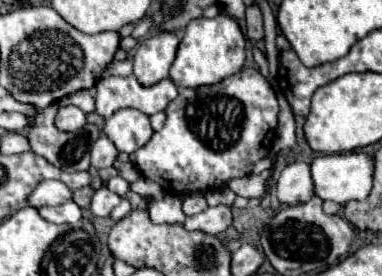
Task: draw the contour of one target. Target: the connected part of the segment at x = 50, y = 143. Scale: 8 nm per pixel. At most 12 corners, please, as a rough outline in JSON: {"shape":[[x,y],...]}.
{"shape":[[57,102],[38,112],[28,142],[64,172],[90,168],[100,128],[70,134],[54,126]]}

